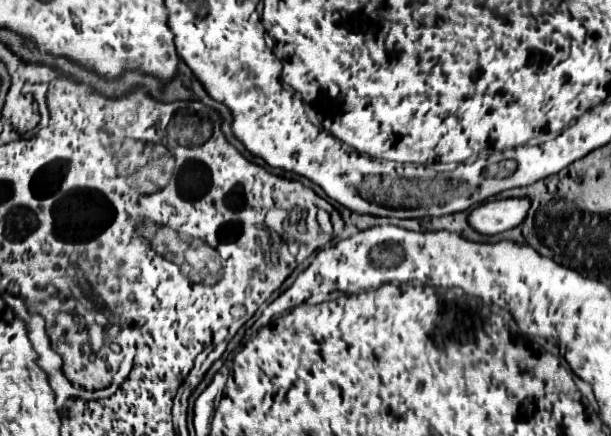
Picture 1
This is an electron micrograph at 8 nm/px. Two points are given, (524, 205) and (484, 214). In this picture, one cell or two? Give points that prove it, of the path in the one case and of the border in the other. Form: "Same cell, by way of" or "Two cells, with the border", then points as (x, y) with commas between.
Same cell, by way of (504, 214)

